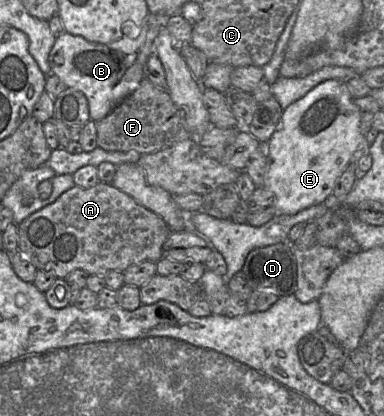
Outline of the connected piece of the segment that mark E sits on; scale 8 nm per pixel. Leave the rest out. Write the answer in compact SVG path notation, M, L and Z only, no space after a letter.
M326 80L305 96L283 110L281 121L265 145L267 166L264 188L274 195L274 210L277 214L294 215L301 210L325 202L332 196L334 186L350 163L360 145L361 111L354 103L346 81Z

